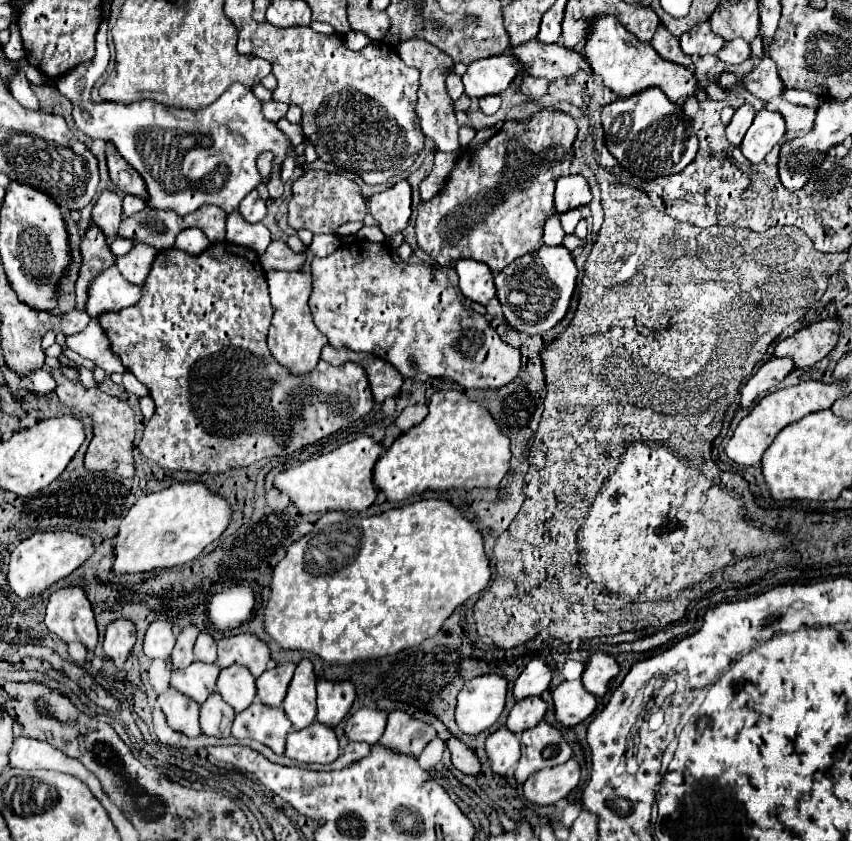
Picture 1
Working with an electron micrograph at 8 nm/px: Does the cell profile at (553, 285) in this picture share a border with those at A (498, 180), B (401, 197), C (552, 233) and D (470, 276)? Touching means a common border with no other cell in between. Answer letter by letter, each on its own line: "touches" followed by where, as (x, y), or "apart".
A: touches (518, 257)
B: apart
C: touches (551, 245)
D: touches (494, 284)

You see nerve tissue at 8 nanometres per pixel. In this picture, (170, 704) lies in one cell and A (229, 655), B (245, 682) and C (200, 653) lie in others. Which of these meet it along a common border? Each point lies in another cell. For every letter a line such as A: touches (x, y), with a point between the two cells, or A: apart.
A: apart
B: apart
C: apart

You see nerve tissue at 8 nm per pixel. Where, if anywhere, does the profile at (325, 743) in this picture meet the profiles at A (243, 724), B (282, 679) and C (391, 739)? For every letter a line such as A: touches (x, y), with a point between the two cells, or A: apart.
A: touches (285, 741)
B: apart
C: apart

